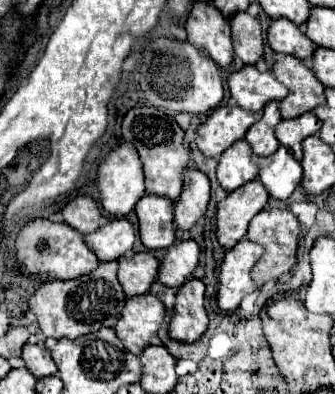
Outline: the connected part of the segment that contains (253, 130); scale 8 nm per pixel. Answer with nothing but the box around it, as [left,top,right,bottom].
[244,102,282,156]

